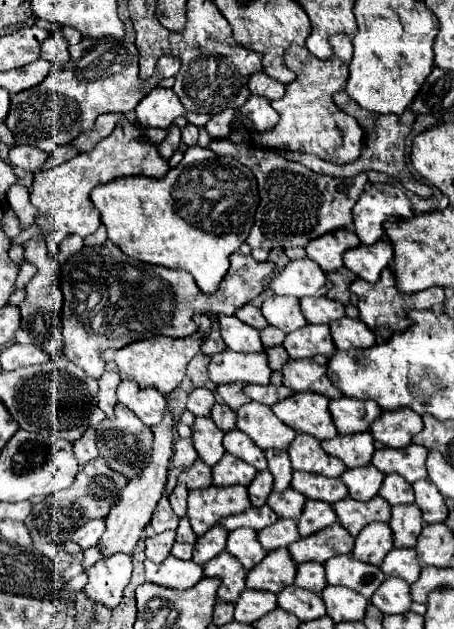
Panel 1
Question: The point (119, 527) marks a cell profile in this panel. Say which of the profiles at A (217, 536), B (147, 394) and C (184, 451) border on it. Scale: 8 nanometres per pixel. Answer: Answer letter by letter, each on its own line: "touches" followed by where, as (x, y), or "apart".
A: apart
B: touches (161, 420)
C: touches (172, 452)

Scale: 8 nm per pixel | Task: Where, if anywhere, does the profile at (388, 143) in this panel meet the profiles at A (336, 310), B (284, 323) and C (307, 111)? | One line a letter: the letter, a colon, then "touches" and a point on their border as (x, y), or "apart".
A: apart
B: apart
C: touches (324, 159)

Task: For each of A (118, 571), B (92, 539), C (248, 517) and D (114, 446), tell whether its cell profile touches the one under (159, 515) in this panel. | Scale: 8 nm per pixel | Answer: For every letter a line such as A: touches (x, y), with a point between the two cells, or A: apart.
A: apart
B: apart
C: apart
D: apart

